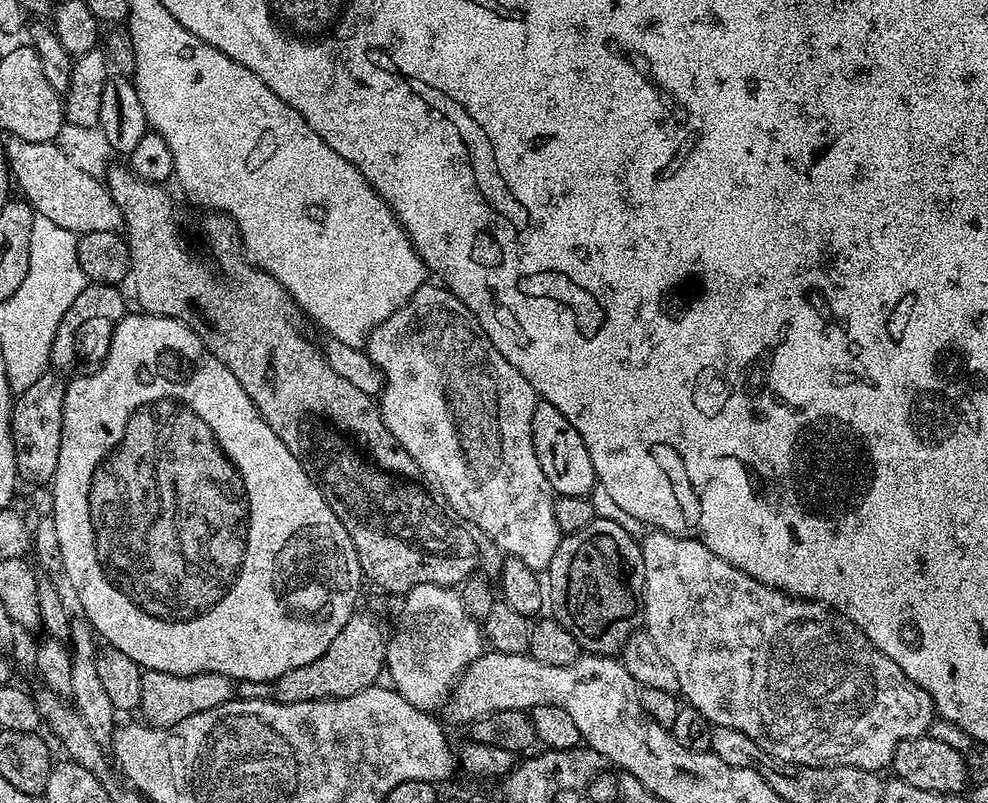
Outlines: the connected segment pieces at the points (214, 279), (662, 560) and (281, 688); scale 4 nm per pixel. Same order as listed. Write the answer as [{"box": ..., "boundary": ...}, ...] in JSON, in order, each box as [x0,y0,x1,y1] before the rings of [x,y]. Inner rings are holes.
[{"box":[106,166,502,594],"boundary":[[[121,166],[121,168],[109,167],[106,183],[124,219],[126,239],[130,258],[132,259],[129,268],[131,272],[130,285],[132,284],[132,292],[136,295],[137,302],[140,303],[137,304],[139,311],[150,316],[174,318],[178,322],[182,322],[190,330],[194,330],[194,334],[198,334],[198,338],[204,343],[206,350],[210,350],[210,354],[214,354],[214,358],[218,358],[218,362],[222,362],[226,366],[226,370],[230,370],[230,374],[234,374],[234,378],[238,378],[242,390],[246,390],[246,394],[250,394],[250,402],[254,402],[258,414],[262,414],[262,418],[268,423],[270,430],[274,430],[274,434],[278,434],[278,438],[282,438],[286,450],[290,450],[290,454],[294,454],[298,458],[300,465],[320,485],[320,492],[326,498],[330,510],[334,510],[338,522],[342,522],[342,526],[346,526],[346,534],[350,534],[350,542],[354,542],[354,550],[358,554],[358,562],[360,563],[360,571],[367,583],[369,580],[370,583],[377,584],[378,587],[385,588],[388,592],[403,594],[409,592],[416,584],[441,584],[444,588],[453,587],[457,583],[455,581],[456,568],[474,568],[470,570],[483,570],[488,574],[497,571],[502,560],[502,553],[496,547],[494,541],[478,526],[474,526],[474,522],[462,518],[462,514],[458,514],[458,510],[454,510],[454,506],[450,506],[450,502],[445,496],[429,483],[424,472],[418,466],[418,462],[414,462],[414,458],[410,458],[410,454],[406,454],[406,450],[396,441],[394,434],[390,434],[390,430],[384,425],[384,419],[377,401],[373,397],[362,394],[362,390],[358,390],[352,383],[346,382],[346,378],[340,377],[324,357],[323,347],[319,343],[315,344],[314,341],[307,340],[300,333],[299,324],[300,320],[302,321],[300,307],[292,301],[290,293],[270,274],[266,274],[262,269],[245,259],[242,255],[240,228],[229,216],[225,216],[223,212],[212,212],[205,215],[208,217],[204,220],[204,236],[208,239],[208,248],[212,251],[217,266],[220,267],[220,272],[215,272],[214,269],[207,268],[194,253],[188,252],[183,238],[180,237],[180,228],[176,225],[176,208],[172,205],[171,198],[164,193],[165,189],[161,185],[151,184],[145,180],[137,180],[131,168],[127,166]]]},{"box":[640,530,934,772],"boundary":[[[652,530],[640,540],[640,549],[644,559],[644,618],[646,631],[658,645],[658,651],[670,666],[674,666],[674,675],[678,677],[679,695],[694,709],[702,710],[709,724],[721,724],[730,730],[738,730],[746,734],[746,738],[754,738],[766,754],[778,758],[782,762],[798,762],[806,766],[858,766],[862,770],[880,772],[887,769],[894,758],[894,750],[898,742],[906,742],[906,738],[918,738],[927,733],[934,719],[934,709],[930,694],[922,690],[891,658],[886,658],[854,622],[850,622],[834,609],[818,604],[814,600],[799,600],[789,596],[787,592],[779,592],[776,588],[766,586],[754,578],[750,578],[742,570],[730,566],[714,550],[710,550],[701,540],[691,540],[689,536],[675,536],[669,532]]]},{"box":[274,610,386,704],"boundary":[[[357,610],[348,619],[346,626],[342,626],[338,638],[334,638],[322,658],[314,658],[314,662],[306,662],[306,666],[298,666],[298,670],[286,670],[286,674],[274,682],[274,699],[289,704],[326,698],[350,698],[350,694],[358,694],[373,687],[385,668],[386,632],[380,629],[374,617],[367,616],[363,610]]]}]

